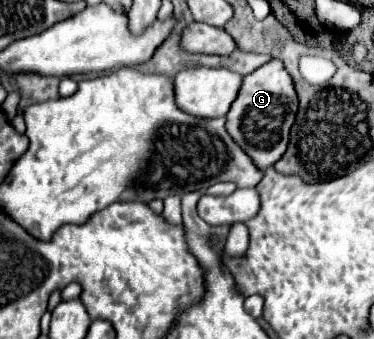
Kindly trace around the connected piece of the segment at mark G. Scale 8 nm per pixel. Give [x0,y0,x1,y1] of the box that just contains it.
[227,60,299,170]

